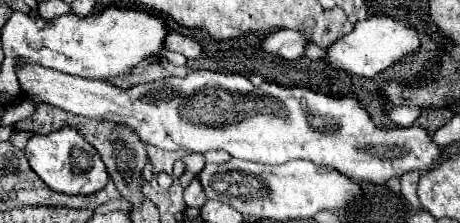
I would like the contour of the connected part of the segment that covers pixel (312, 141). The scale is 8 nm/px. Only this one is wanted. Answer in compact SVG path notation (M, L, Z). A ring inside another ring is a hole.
M24 66L18 70L20 86L26 96L36 102L46 102L62 108L70 114L98 118L128 126L144 144L154 144L162 150L186 150L206 154L210 150L224 150L234 158L258 162L258 164L286 164L294 158L306 158L320 166L332 166L346 176L356 180L368 180L378 186L386 184L390 178L400 178L410 170L432 168L440 156L442 146L432 140L432 136L418 126L380 130L370 120L368 112L352 98L332 98L324 92L314 92L308 88L288 88L272 82L252 86L246 76L240 74L220 74L208 70L194 70L184 78L164 78L148 84L136 84L130 88L118 88L106 80L80 80L78 76L60 74L42 66Z

